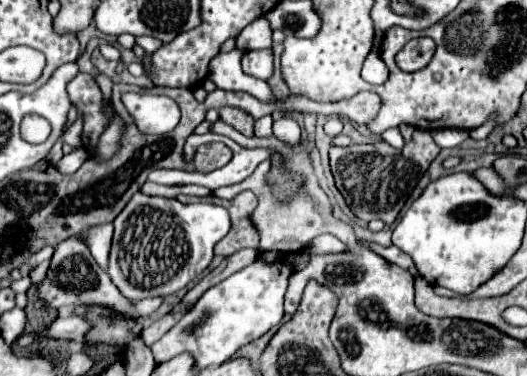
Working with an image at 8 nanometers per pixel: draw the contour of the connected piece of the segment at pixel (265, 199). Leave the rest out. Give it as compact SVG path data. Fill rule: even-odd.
M304 141L296 143L296 147L302 147L306 151L306 155L300 155L300 153L290 153L290 161L288 161L288 167L294 171L302 171L302 175L306 175L306 185L304 185L304 191L302 191L302 199L294 199L294 203L284 205L274 205L274 201L270 201L270 195L268 195L268 187L266 187L266 173L270 171L271 163L268 160L261 162L254 173L244 179L242 183L234 184L231 186L221 187L213 192L213 195L225 200L232 200L241 191L250 190L256 193L258 197L258 207L250 213L250 223L252 227L256 227L258 235L260 235L260 251L278 251L278 253L286 253L286 251L300 251L302 247L306 247L306 243L320 235L320 233L332 233L338 237L338 219L334 219L332 215L332 205L330 205L330 199L328 195L324 193L324 189L320 187L318 183L318 177L314 173L314 165L312 165L312 157L310 157L310 149L306 147Z

